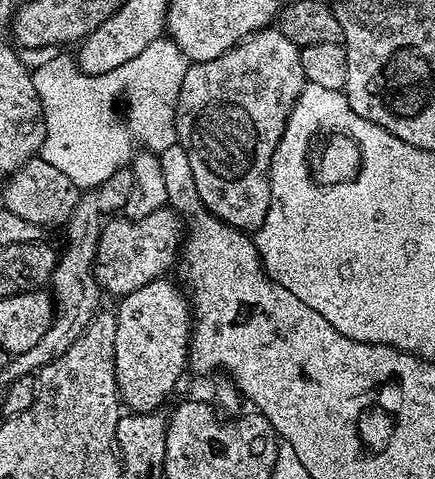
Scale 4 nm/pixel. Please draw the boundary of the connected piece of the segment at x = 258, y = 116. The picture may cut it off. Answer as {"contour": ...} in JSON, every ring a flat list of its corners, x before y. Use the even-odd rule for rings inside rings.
{"contour":[[276,26,263,28,261,32,248,36,242,43,226,50,226,54,222,54,222,58,214,58,210,62,198,62,197,64,189,63,186,78,182,78,182,90,176,103,176,139,179,147,183,148,184,153,190,158,190,170,201,204,219,220,225,220,230,226,249,234,255,233,256,229,261,228,266,222,266,214,270,210,270,198,272,197,270,182,268,181,268,167,272,164,272,155,282,138,284,128,288,124,288,115,296,105,296,99,302,94,305,83,300,49,296,47,294,42,290,42,290,38,286,38,286,34,282,34,279,27]]}

